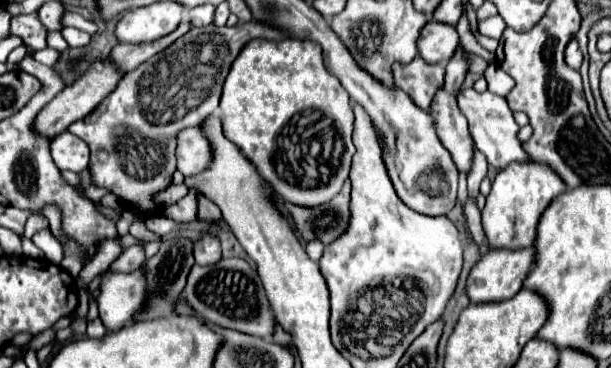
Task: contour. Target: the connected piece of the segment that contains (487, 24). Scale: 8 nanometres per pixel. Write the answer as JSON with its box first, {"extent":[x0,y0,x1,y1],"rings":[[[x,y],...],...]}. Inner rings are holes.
{"extent":[478,16,506,40],"rings":[[[494,16],[494,18],[488,18],[488,20],[478,22],[478,32],[482,32],[484,36],[492,37],[498,40],[501,38],[505,27],[506,24],[500,16]]]}

